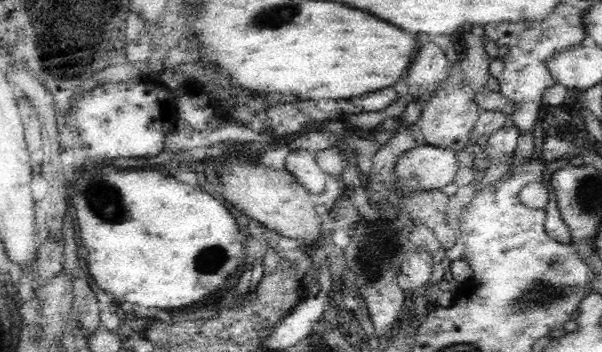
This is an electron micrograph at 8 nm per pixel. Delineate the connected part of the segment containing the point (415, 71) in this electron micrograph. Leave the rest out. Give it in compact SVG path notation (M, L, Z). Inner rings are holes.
M415 36L415 54L409 60L405 74L407 74L407 85L409 86L408 95L418 95L427 89L436 90L439 81L446 77L446 68L452 63L445 57L444 50L438 47L437 44L430 41L429 38L423 36Z

